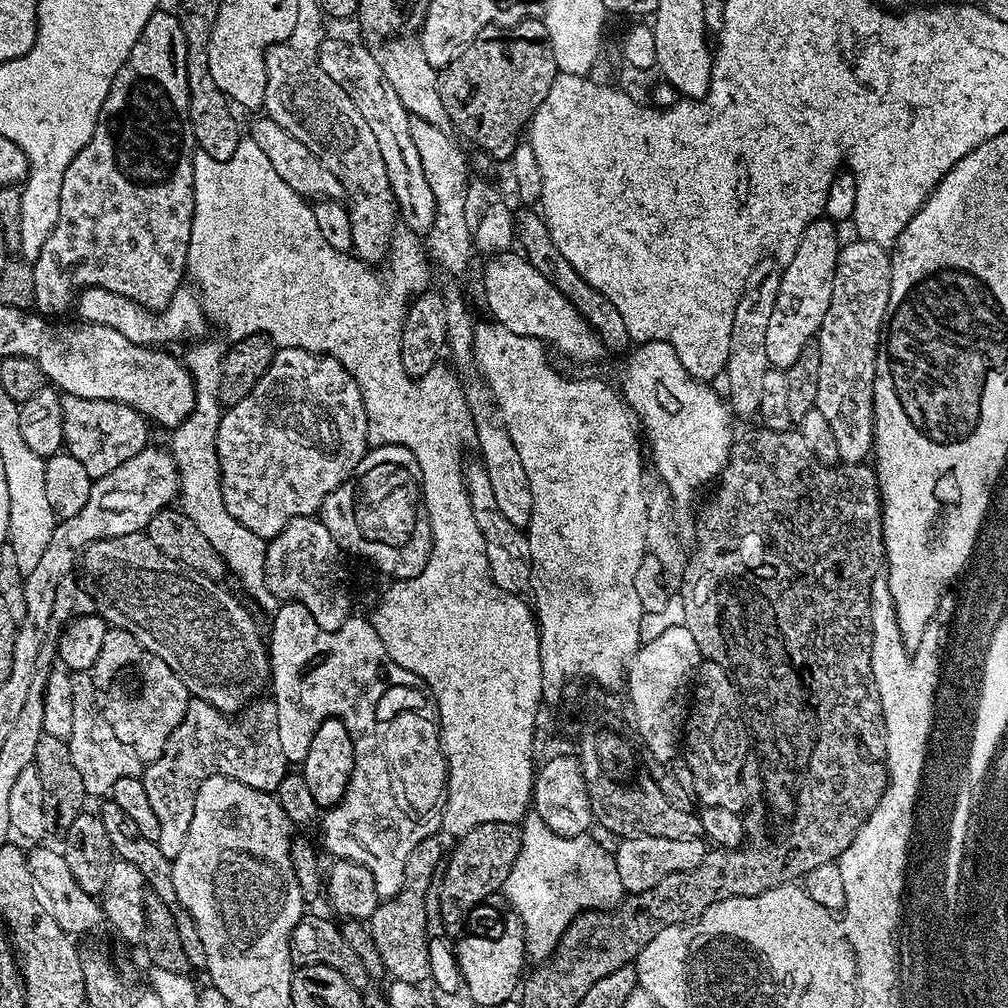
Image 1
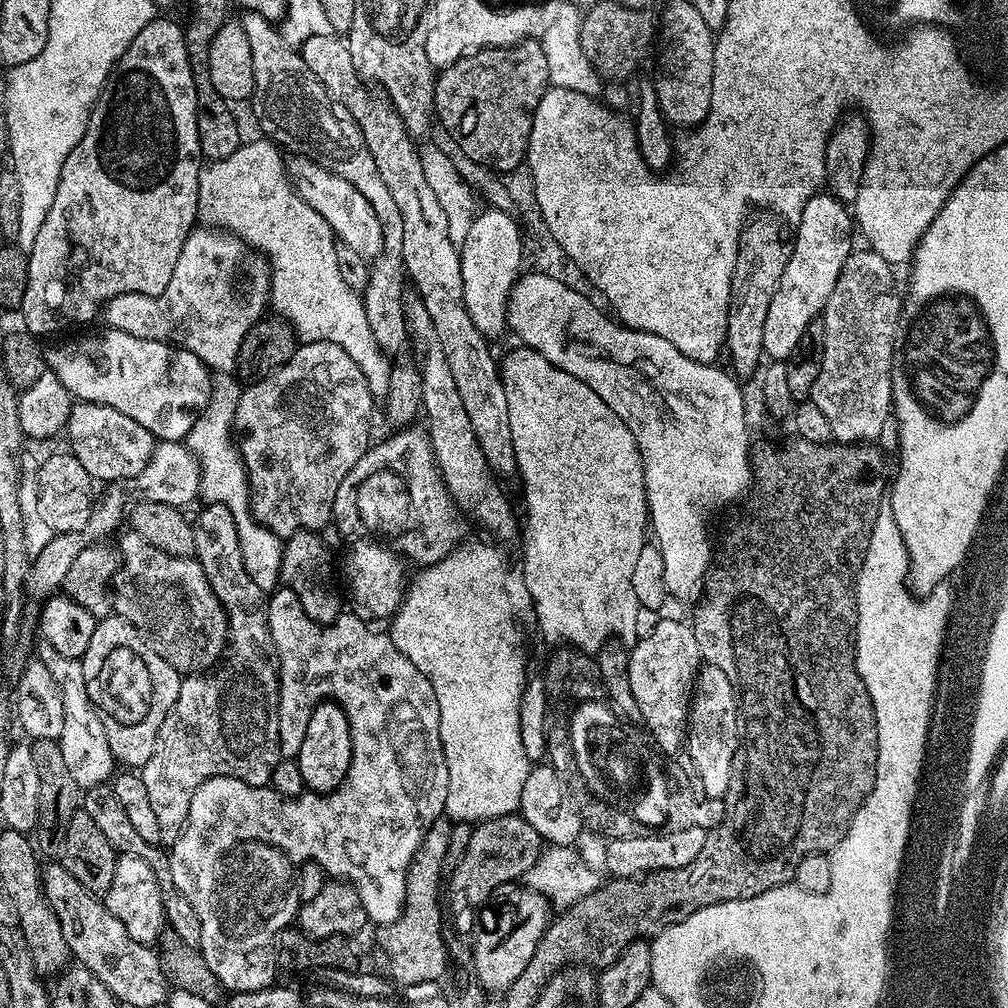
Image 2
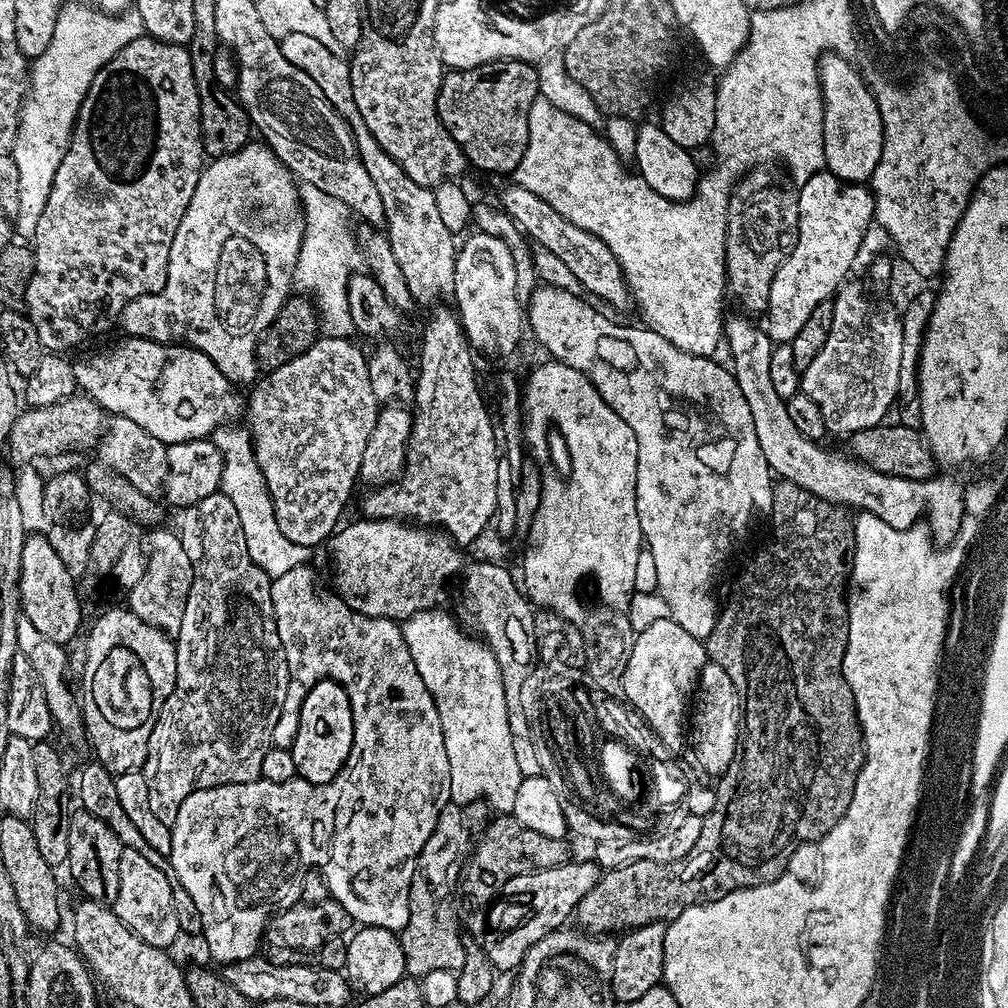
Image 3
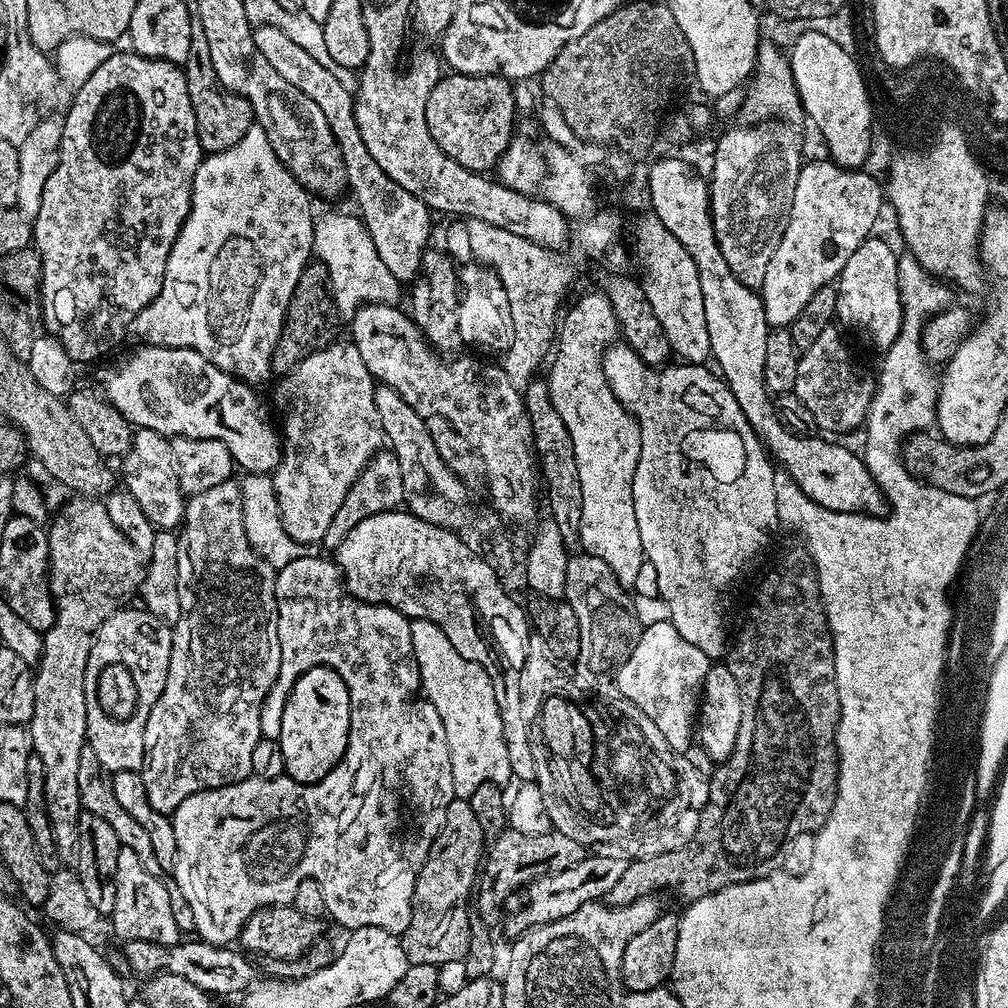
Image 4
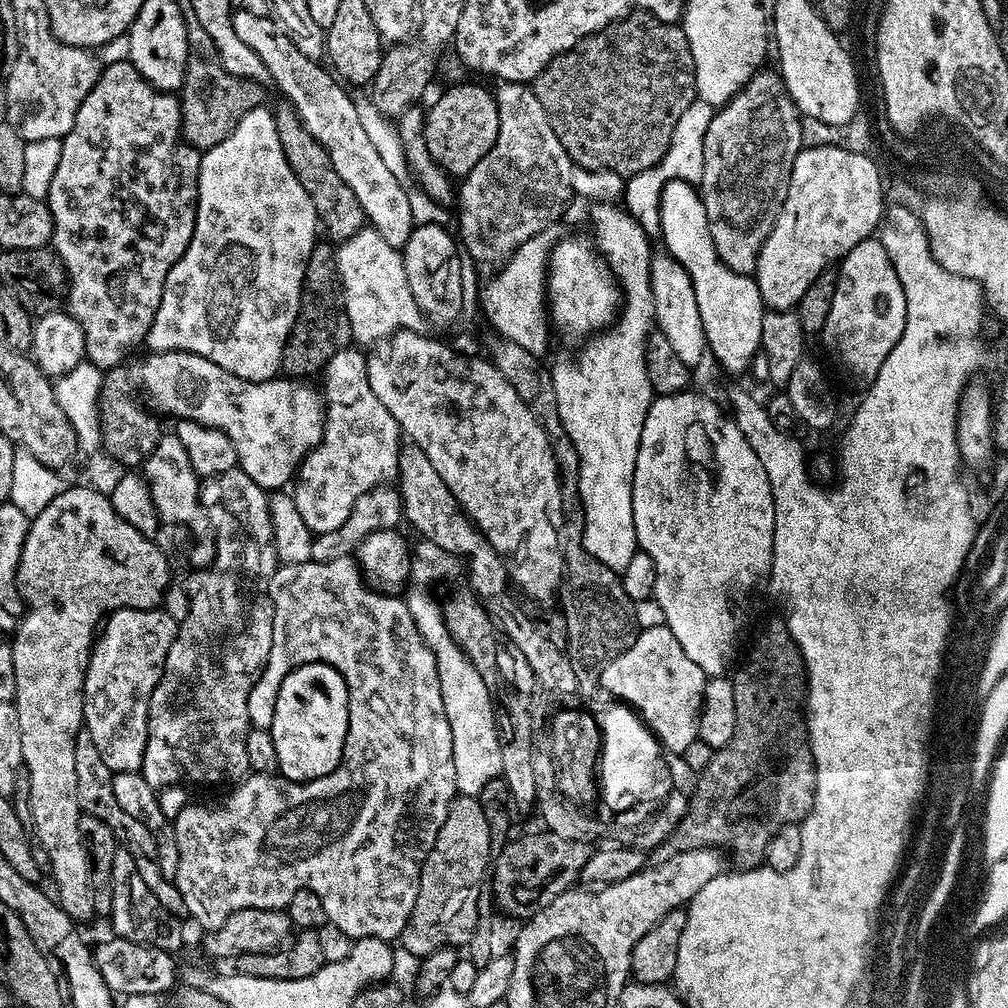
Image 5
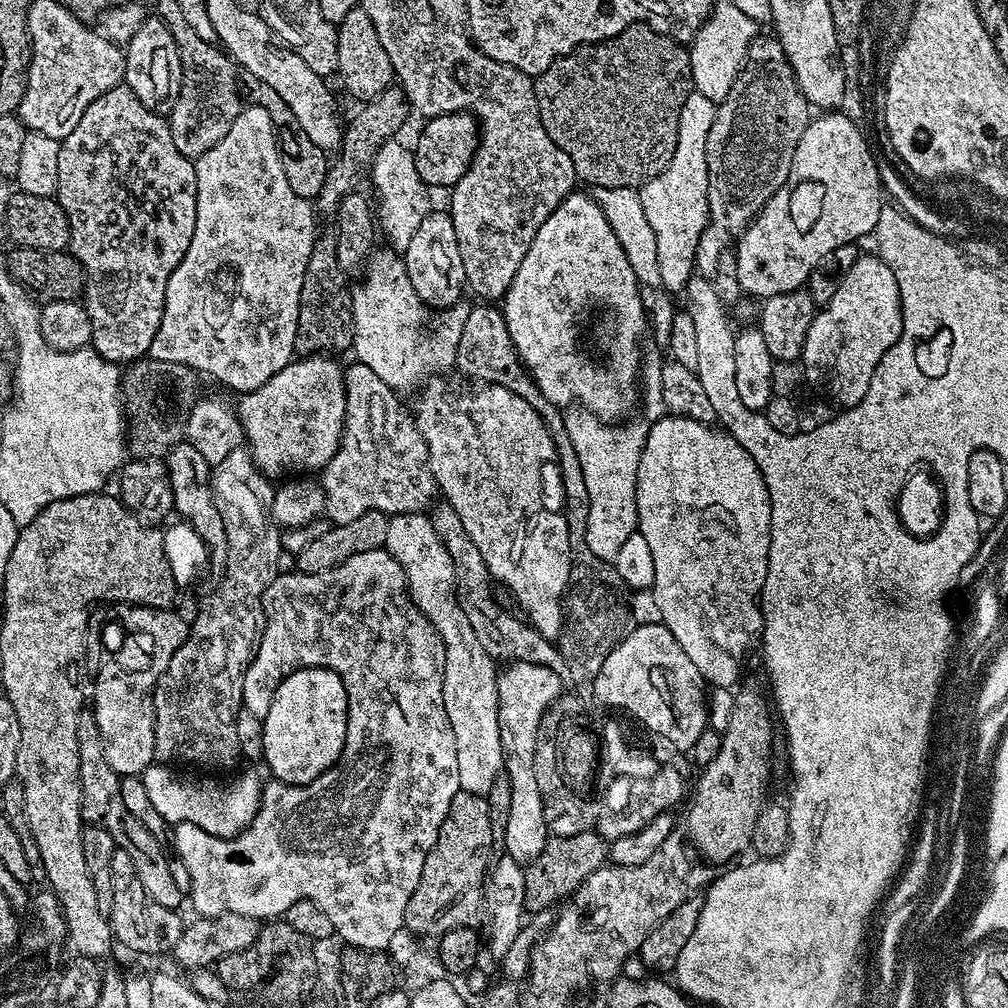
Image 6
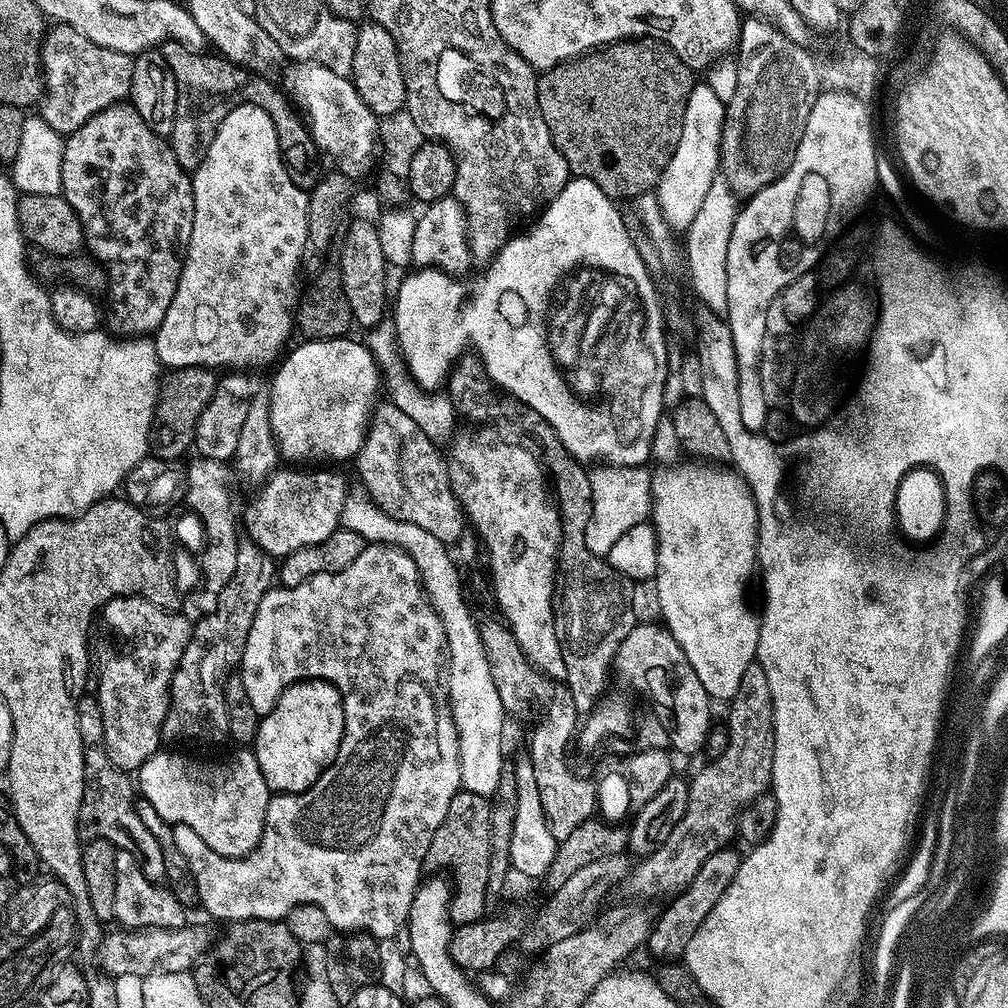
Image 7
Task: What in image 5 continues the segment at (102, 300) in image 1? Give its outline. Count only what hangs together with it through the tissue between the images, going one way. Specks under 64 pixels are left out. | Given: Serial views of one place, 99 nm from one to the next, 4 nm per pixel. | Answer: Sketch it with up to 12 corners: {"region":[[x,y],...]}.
{"region":[[268,106],[200,157],[148,331],[281,375],[318,243]]}

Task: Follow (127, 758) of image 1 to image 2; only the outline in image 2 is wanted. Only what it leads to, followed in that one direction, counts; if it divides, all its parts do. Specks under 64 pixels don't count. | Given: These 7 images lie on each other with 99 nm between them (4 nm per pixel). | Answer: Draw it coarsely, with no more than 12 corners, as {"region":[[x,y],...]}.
{"region":[[43,642],[66,723],[58,743],[81,790],[109,783],[118,765],[86,694],[83,663]]}

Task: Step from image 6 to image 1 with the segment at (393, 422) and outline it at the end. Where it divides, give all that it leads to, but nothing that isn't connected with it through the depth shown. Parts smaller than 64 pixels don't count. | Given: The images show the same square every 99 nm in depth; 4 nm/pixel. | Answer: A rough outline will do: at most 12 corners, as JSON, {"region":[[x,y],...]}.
{"region":[[281,348],[220,417],[222,502],[267,542],[369,447],[333,356]]}

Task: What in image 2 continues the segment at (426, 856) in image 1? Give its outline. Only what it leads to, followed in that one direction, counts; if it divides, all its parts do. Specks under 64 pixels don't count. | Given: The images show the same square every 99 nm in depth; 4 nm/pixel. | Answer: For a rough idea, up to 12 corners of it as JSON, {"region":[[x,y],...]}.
{"region":[[435,820],[406,870],[394,922],[377,927],[393,985],[450,968],[442,881],[453,821]]}

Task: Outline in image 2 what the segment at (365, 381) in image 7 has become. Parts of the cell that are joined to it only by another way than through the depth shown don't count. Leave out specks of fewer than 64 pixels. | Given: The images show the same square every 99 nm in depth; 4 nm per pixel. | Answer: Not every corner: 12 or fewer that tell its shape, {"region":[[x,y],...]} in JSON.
{"region":[[105,327],[46,352],[77,401],[183,441],[212,376],[193,352]]}

